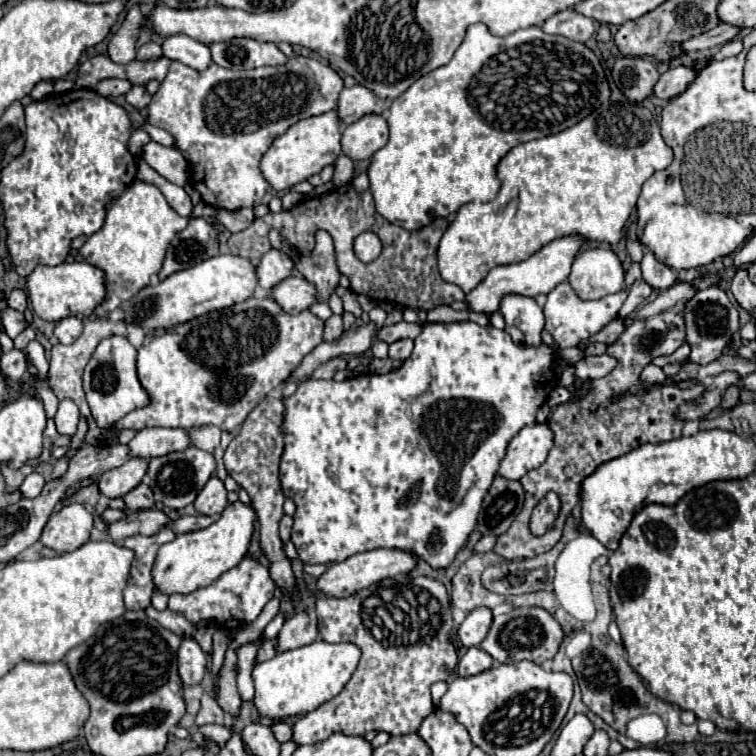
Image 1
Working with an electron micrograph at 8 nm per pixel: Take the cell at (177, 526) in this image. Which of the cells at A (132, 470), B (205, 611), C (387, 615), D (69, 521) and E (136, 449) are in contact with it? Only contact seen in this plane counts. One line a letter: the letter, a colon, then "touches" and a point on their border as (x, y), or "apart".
A: apart
B: apart
C: apart
D: apart
E: apart

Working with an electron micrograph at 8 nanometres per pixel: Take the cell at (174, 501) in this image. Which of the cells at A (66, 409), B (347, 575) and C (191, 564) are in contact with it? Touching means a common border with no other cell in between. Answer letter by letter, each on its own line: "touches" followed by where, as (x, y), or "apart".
A: apart
B: apart
C: apart

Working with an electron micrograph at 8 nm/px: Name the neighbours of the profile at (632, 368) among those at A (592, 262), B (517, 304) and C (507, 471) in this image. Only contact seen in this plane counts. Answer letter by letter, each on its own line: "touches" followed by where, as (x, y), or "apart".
A: apart
B: apart
C: touches (548, 451)

